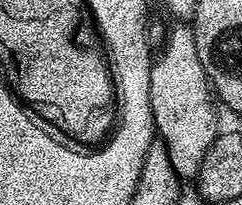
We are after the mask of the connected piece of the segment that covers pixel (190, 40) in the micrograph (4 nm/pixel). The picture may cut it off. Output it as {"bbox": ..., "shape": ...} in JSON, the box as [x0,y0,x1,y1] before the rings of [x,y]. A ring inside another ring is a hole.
{"bbox":[147,22,219,178],"shape":[[[181,22],[174,24],[165,36],[161,53],[152,57],[147,112],[153,115],[156,135],[165,144],[175,171],[181,178],[193,178],[201,169],[207,150],[215,142],[219,125],[217,112],[213,109],[215,96],[203,70],[203,62],[199,62],[199,50],[195,50],[193,29]]]}

